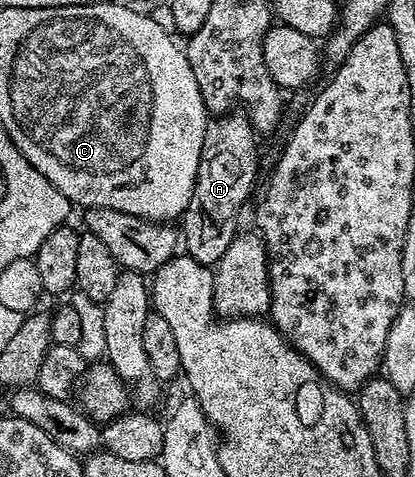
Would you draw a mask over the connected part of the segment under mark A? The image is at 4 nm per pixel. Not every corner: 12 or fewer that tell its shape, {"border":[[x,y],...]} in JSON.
{"border":[[238,111],[207,124],[185,256],[217,265],[258,177],[256,130]]}

